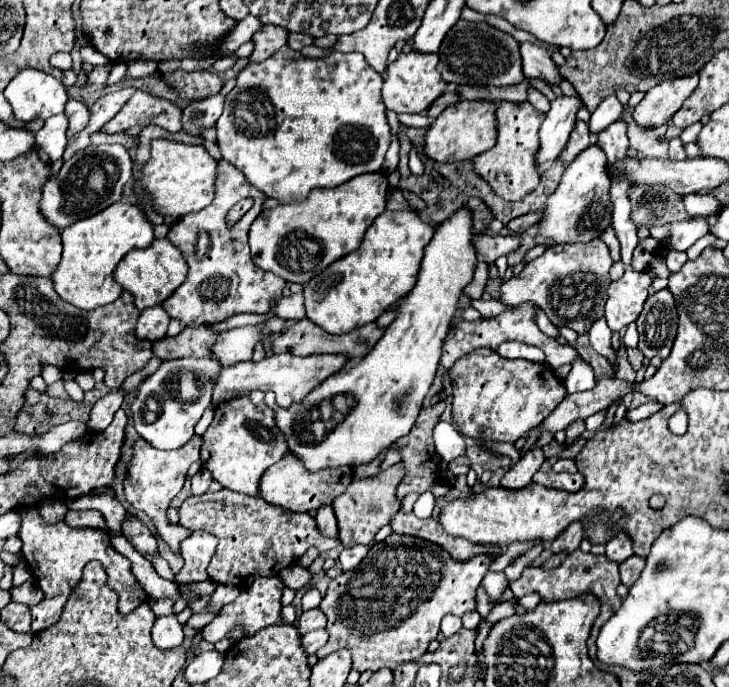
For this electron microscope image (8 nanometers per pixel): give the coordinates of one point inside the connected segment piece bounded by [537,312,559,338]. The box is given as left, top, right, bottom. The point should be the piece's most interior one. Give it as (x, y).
(543, 322)

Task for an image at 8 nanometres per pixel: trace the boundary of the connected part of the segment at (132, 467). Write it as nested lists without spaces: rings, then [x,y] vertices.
[[[193,436],[185,446],[177,448],[177,450],[171,450],[171,452],[165,452],[165,450],[155,450],[155,448],[149,448],[149,444],[145,440],[137,440],[133,444],[133,456],[127,464],[127,476],[123,480],[123,488],[125,488],[125,496],[127,496],[127,502],[137,508],[137,510],[143,510],[155,524],[159,536],[175,550],[179,552],[179,542],[183,538],[189,536],[189,530],[181,528],[179,524],[169,524],[167,522],[167,508],[169,508],[169,502],[175,498],[175,494],[183,488],[185,484],[185,478],[187,478],[187,470],[193,462],[199,460],[199,450],[201,450],[201,436]]]

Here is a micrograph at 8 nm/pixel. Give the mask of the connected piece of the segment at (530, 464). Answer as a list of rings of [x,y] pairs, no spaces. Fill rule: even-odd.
[[[541,448],[529,450],[529,452],[501,478],[499,486],[501,486],[501,488],[507,488],[507,490],[525,488],[525,486],[531,482],[533,474],[541,468],[543,460],[545,460],[545,456],[543,456]]]

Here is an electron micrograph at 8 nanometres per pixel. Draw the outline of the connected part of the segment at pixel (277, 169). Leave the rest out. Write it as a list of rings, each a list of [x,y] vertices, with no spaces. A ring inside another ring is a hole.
[[[285,46],[263,62],[247,64],[237,76],[237,86],[227,96],[225,112],[215,124],[219,150],[229,164],[243,172],[251,186],[261,190],[267,198],[279,200],[281,204],[305,200],[313,188],[335,188],[359,174],[381,172],[391,138],[385,104],[381,100],[381,84],[381,74],[377,74],[361,54],[343,54],[333,50],[323,58],[305,58]],[[253,88],[263,92],[275,108],[275,128],[265,132],[265,136],[245,136],[245,132],[237,132],[237,124],[234,124],[233,101],[238,98],[239,92]]]

